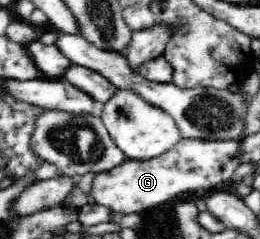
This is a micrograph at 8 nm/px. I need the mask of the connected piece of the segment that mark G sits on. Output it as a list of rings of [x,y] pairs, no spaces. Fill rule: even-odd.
[[[182,137],[182,140],[172,150],[162,156],[148,161],[127,160],[106,172],[98,173],[98,176],[94,178],[94,185],[90,194],[94,197],[96,203],[108,207],[113,212],[124,215],[132,214],[132,212],[140,213],[143,209],[164,204],[164,202],[176,198],[180,194],[186,194],[188,190],[194,192],[194,194],[200,191],[210,192],[220,183],[228,181],[240,164],[239,141],[203,140],[200,138]]]

